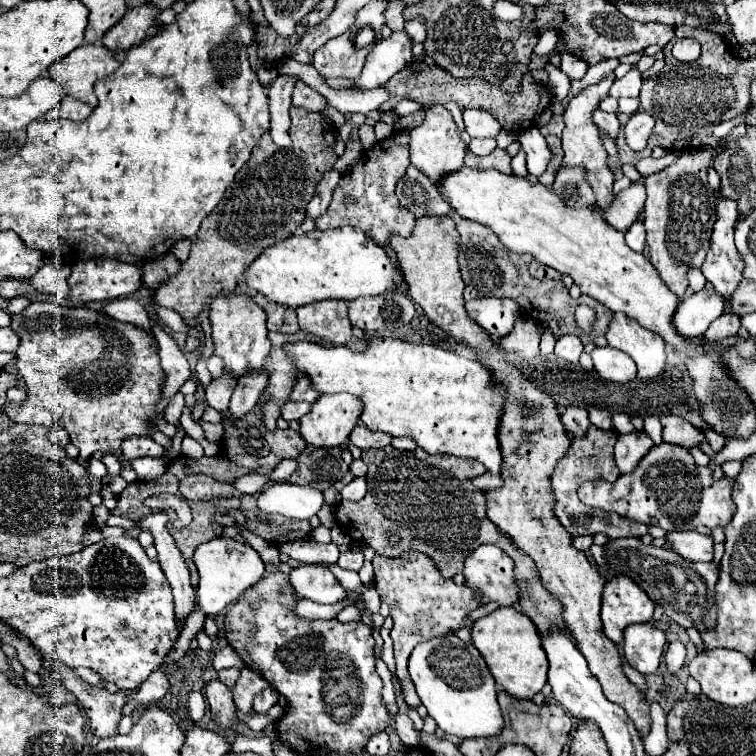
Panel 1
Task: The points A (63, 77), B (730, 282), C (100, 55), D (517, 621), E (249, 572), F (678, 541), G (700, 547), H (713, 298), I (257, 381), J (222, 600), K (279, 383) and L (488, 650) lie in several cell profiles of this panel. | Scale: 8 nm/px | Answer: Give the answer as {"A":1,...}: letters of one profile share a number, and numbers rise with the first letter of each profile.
{"A":1,"B":2,"C":1,"D":3,"E":4,"F":5,"G":5,"H":6,"I":7,"J":4,"K":8,"L":3}

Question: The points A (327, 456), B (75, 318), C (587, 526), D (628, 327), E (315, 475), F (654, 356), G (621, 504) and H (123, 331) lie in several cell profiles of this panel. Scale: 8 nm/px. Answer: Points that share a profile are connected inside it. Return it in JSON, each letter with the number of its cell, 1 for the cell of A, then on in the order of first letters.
{"A":1,"B":2,"C":3,"D":4,"E":1,"F":4,"G":5,"H":2}

